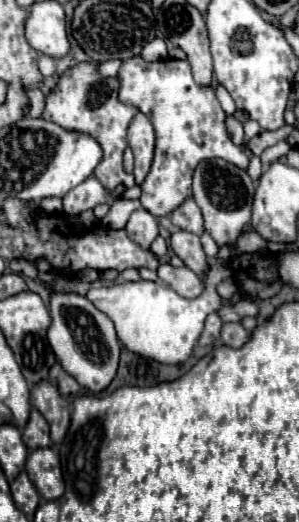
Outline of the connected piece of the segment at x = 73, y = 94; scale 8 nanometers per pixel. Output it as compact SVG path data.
M80 63L72 69L68 69L60 77L56 91L52 91L46 97L46 107L44 107L44 115L42 115L46 121L54 121L54 123L62 125L64 129L74 129L74 131L96 137L96 141L104 149L104 159L98 165L98 169L94 171L94 175L108 189L108 193L112 193L112 189L120 183L124 187L134 187L134 177L124 171L122 155L128 147L126 137L128 137L130 121L136 117L138 109L122 103L118 99L118 89L120 89L118 77L102 77L98 73L98 63Z

